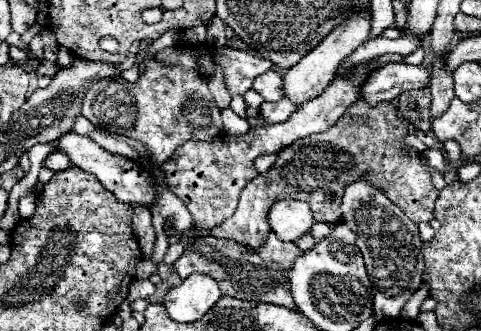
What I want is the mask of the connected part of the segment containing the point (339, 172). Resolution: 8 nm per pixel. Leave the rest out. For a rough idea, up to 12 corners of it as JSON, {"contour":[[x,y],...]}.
{"contour":[[356,100],[328,132],[296,140],[212,228],[250,250],[280,198],[342,222],[366,180],[412,222],[440,192],[390,102]]}

